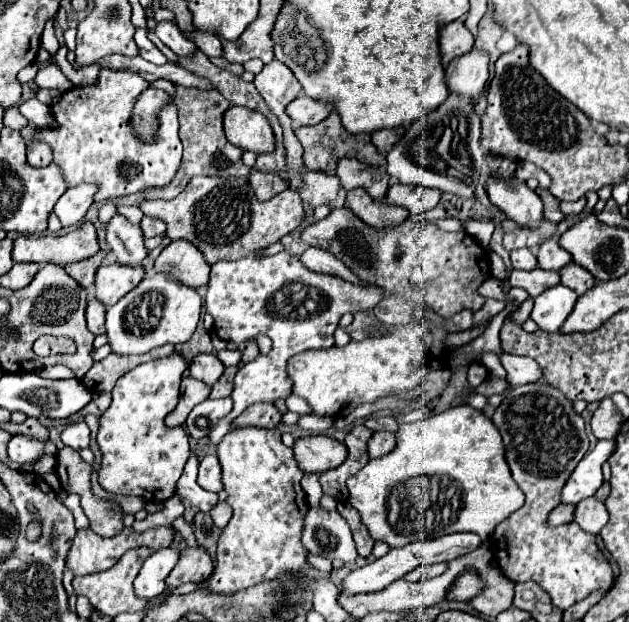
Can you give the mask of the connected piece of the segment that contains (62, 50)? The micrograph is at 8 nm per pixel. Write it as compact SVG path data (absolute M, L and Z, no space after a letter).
M60 46L58 53L54 55L54 59L58 61L58 65L60 65L60 69L62 69L64 75L72 81L74 85L92 85L92 83L96 83L96 79L98 79L98 67L82 67L82 69L74 71L72 65L66 58L67 53L67 47Z

